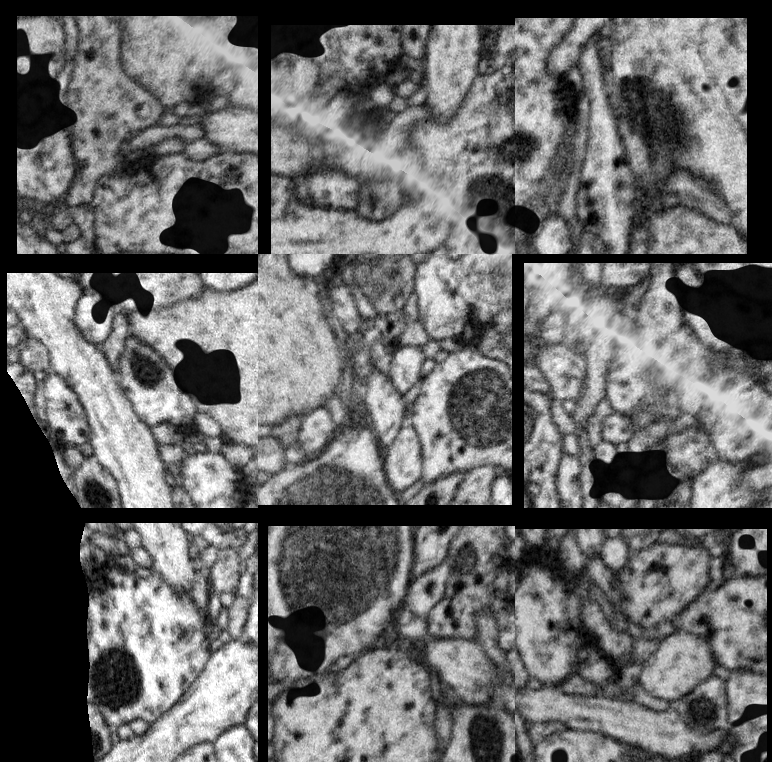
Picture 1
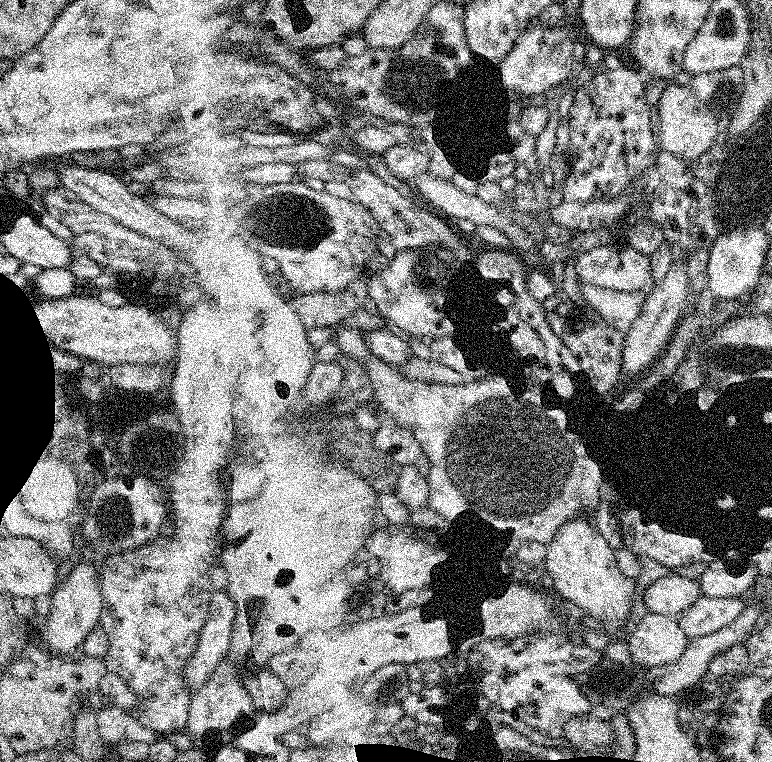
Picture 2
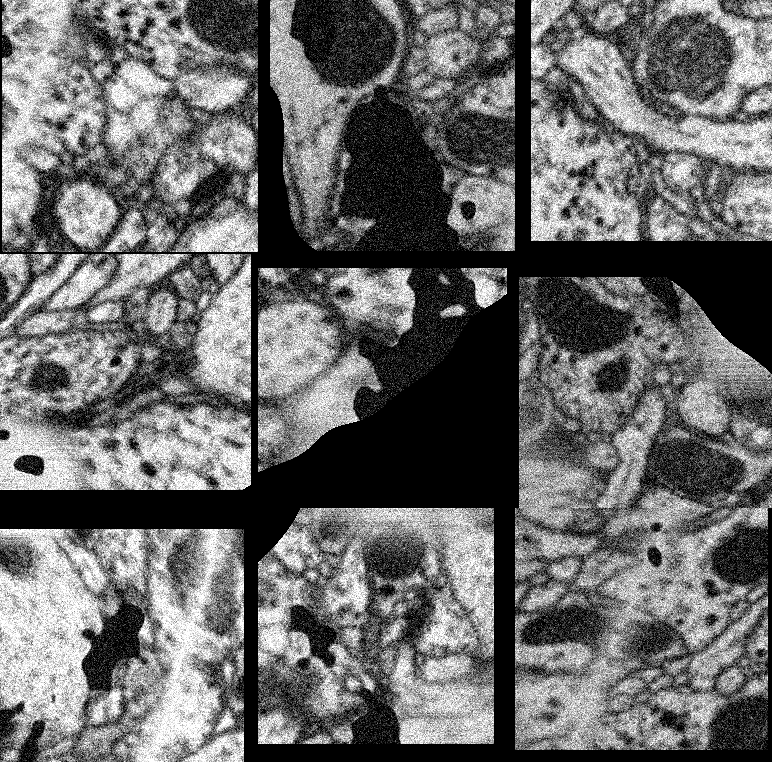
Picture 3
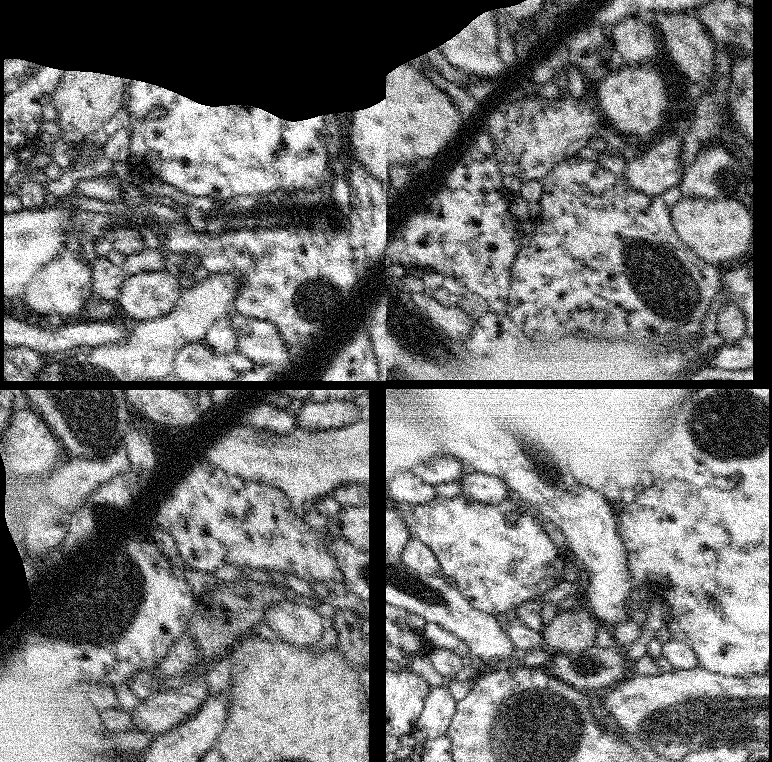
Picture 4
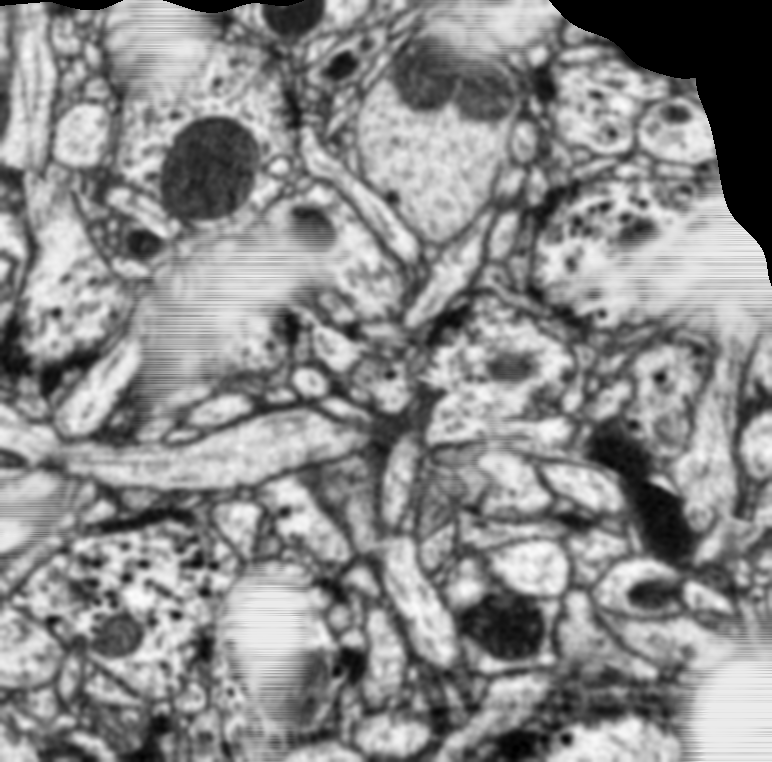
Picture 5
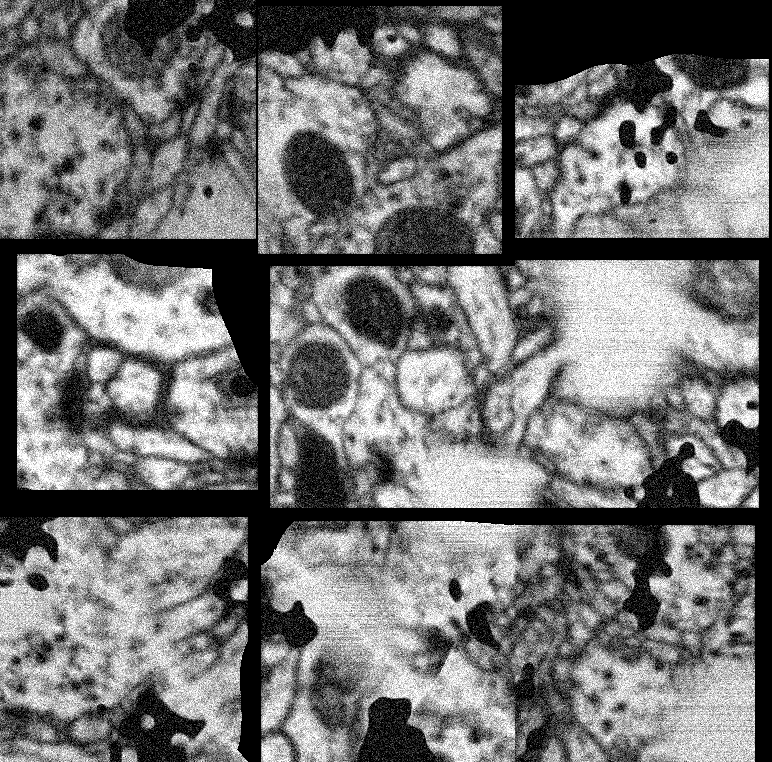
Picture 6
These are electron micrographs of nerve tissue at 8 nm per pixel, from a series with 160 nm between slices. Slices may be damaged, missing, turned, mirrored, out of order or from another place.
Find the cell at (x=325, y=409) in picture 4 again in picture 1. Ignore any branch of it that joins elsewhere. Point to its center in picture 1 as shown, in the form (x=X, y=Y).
(x=471, y=414)

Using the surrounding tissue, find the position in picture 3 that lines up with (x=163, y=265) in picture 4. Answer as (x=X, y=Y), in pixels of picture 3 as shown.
(x=162, y=327)

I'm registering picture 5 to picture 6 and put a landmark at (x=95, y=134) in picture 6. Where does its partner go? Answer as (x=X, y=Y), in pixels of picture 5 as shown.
(x=550, y=275)

